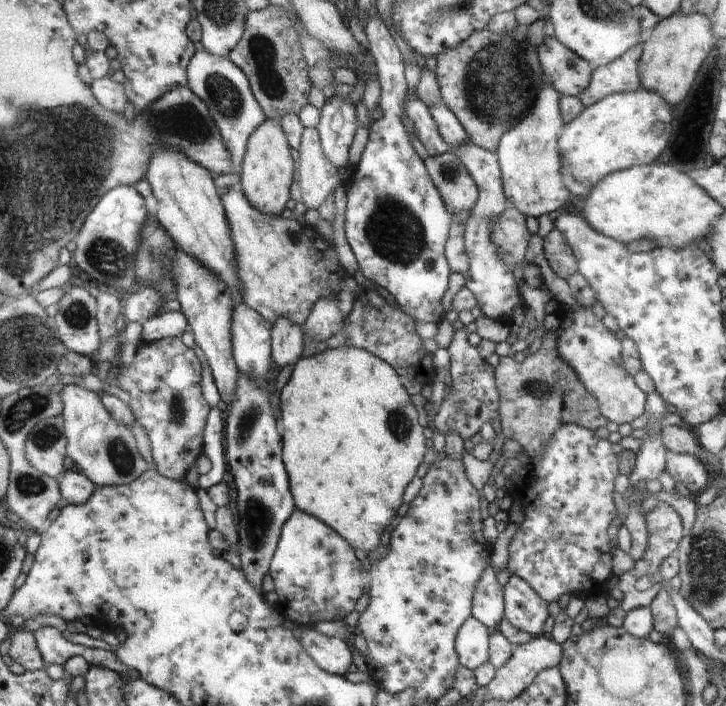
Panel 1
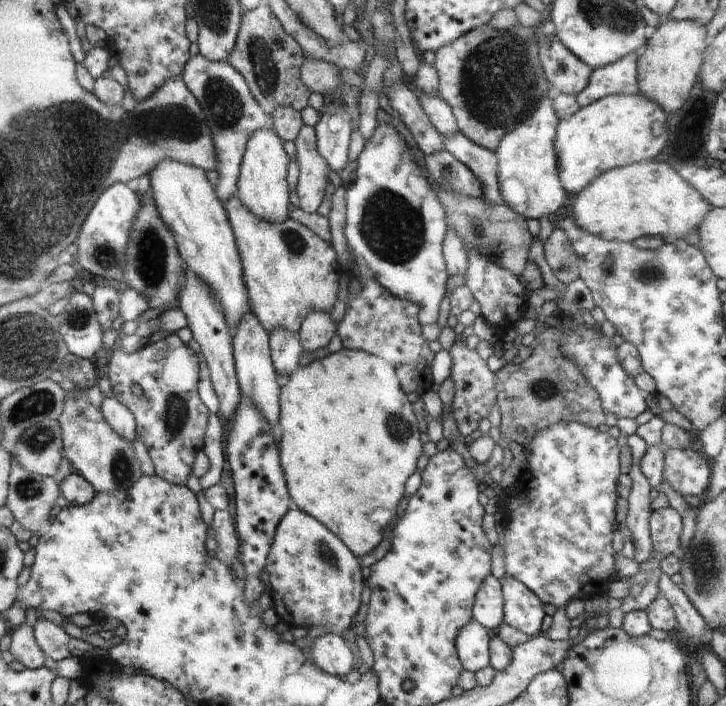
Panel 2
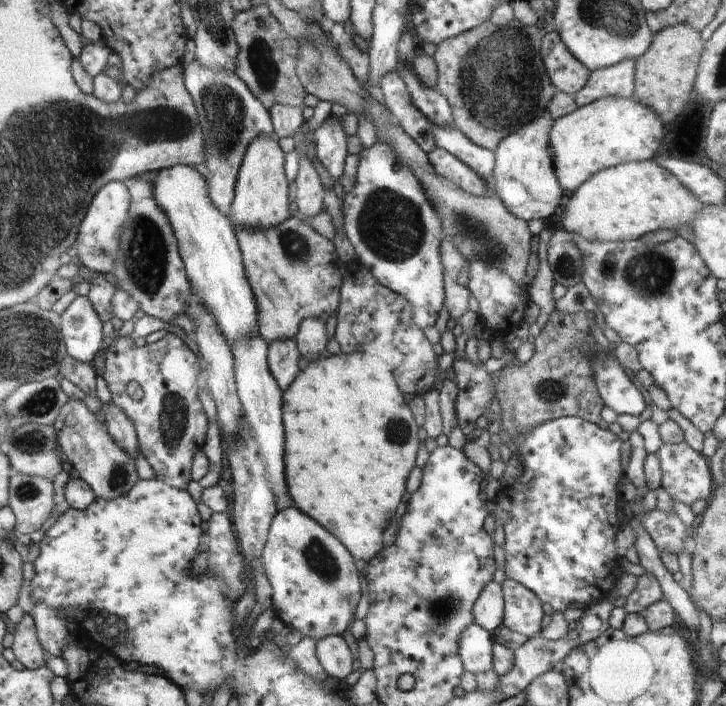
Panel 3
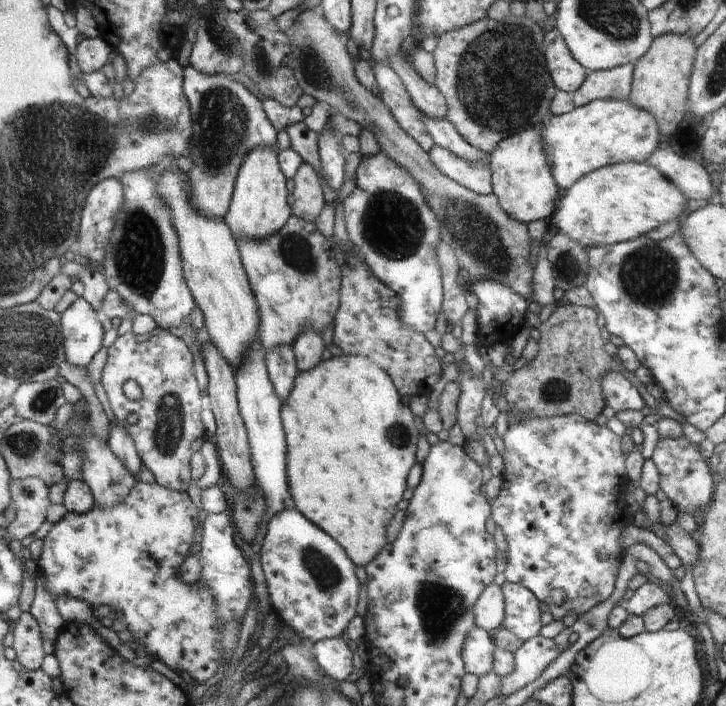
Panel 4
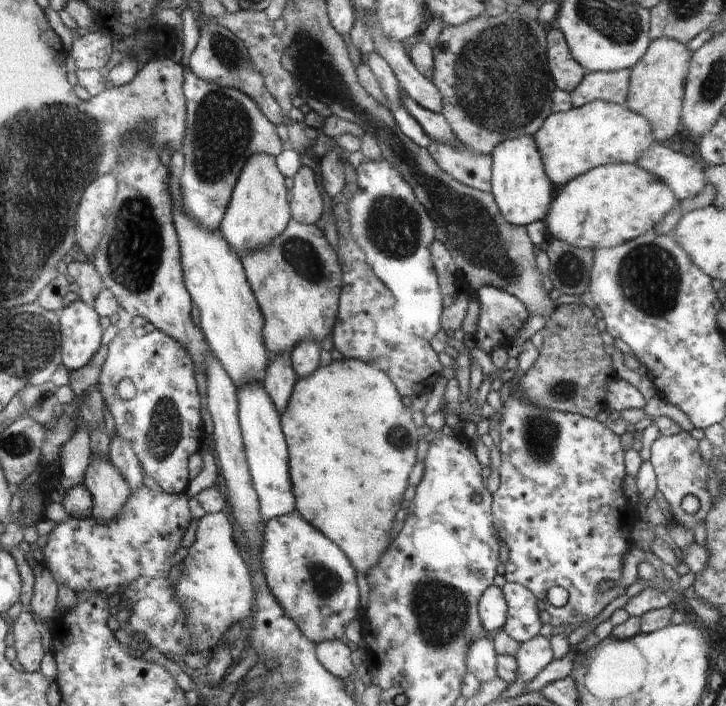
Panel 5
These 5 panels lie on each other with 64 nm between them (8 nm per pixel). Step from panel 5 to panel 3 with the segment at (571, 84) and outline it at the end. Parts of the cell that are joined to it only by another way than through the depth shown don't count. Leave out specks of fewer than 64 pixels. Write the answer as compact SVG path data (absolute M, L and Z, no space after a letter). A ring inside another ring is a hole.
M556 31L546 33L540 53L545 59L551 82L559 91L574 96L588 84L591 75L589 67L568 49Z

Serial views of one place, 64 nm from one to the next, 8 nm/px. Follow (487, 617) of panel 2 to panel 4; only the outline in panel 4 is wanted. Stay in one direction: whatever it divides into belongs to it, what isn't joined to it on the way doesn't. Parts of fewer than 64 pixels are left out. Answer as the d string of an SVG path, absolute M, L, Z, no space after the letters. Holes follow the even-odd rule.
M500 585L490 586L486 594L482 594L482 602L478 602L478 624L490 634L495 628L503 626L505 617L505 598Z

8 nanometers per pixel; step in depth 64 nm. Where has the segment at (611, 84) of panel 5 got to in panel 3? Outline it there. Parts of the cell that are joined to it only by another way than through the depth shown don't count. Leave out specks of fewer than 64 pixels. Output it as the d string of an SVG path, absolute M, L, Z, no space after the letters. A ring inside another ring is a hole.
M626 59L617 65L591 72L584 89L574 94L578 107L604 97L630 98L636 88L636 60Z

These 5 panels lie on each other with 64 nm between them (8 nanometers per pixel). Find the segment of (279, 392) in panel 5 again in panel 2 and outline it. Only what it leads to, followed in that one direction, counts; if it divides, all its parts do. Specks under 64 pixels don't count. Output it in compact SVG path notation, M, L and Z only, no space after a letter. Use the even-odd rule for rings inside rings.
M278 329L270 335L273 366L277 374L291 377L296 373L304 347L301 345L299 331Z

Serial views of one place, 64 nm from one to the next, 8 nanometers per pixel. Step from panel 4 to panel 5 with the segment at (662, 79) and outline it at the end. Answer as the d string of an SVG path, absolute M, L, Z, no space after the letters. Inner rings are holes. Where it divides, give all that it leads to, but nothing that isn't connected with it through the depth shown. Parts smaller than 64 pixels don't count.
M659 38L652 40L645 56L631 69L628 100L623 105L649 119L653 137L658 142L668 140L682 125L685 85L691 63L692 52L687 43L675 38Z

